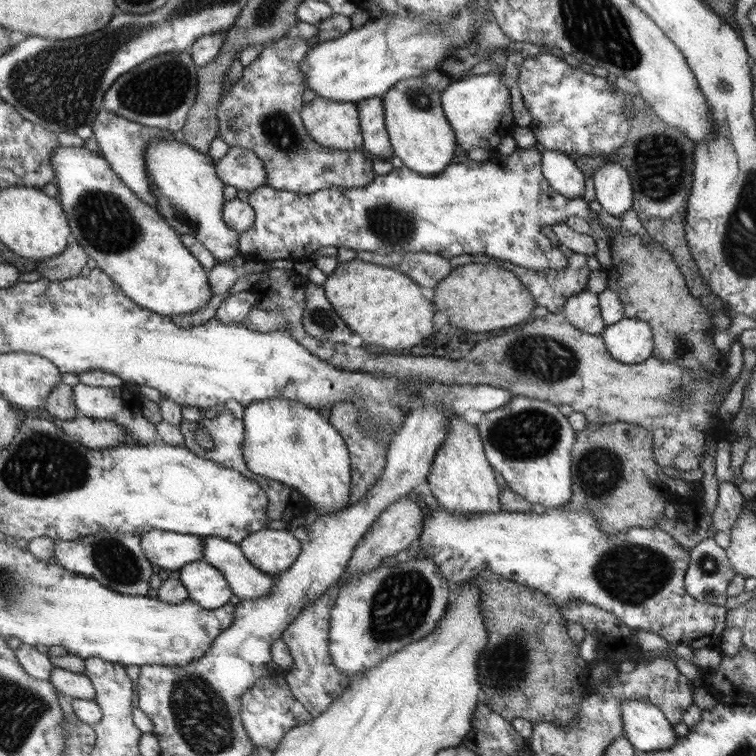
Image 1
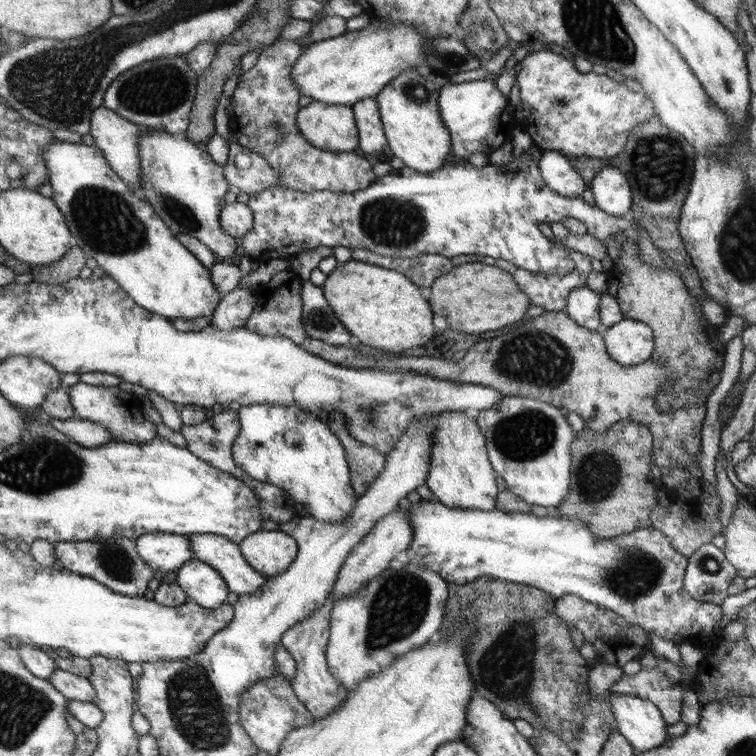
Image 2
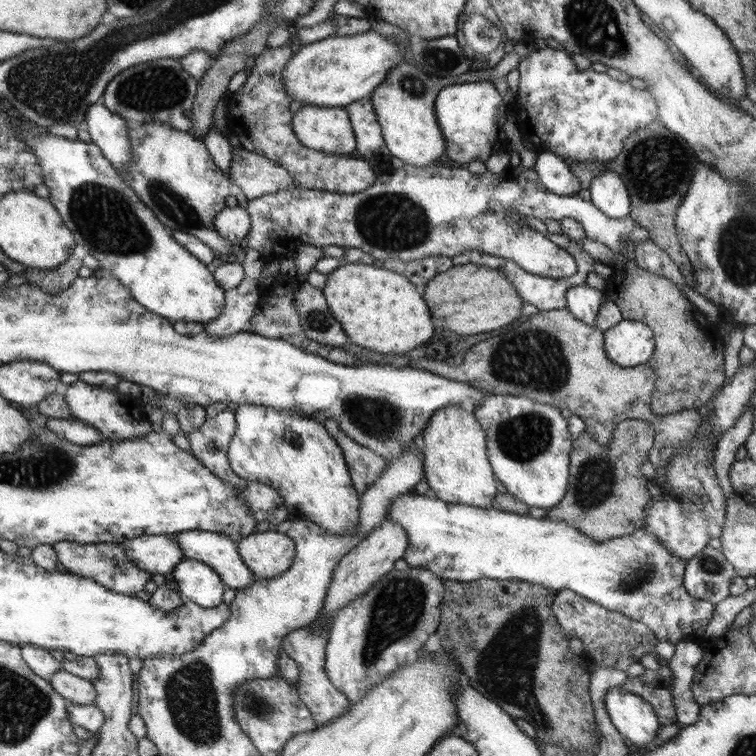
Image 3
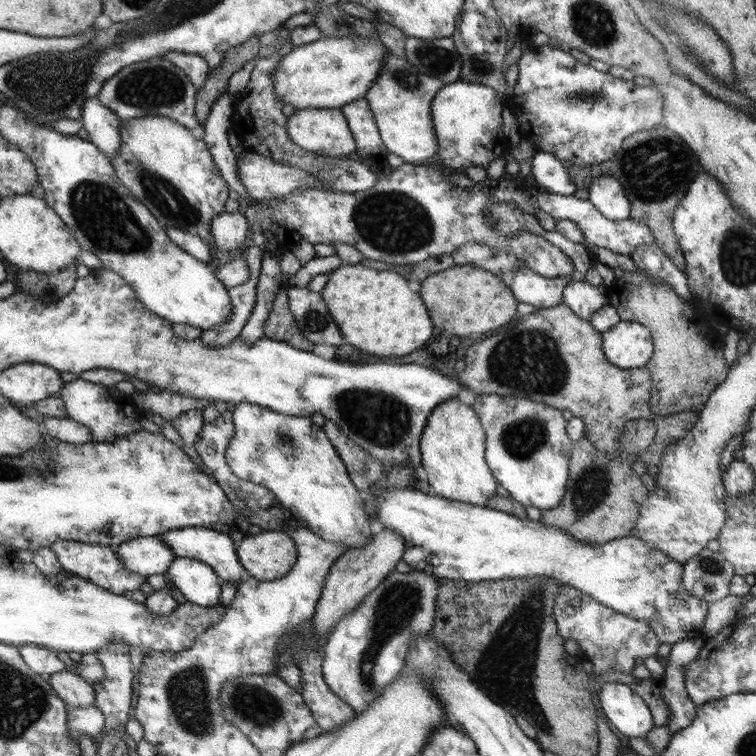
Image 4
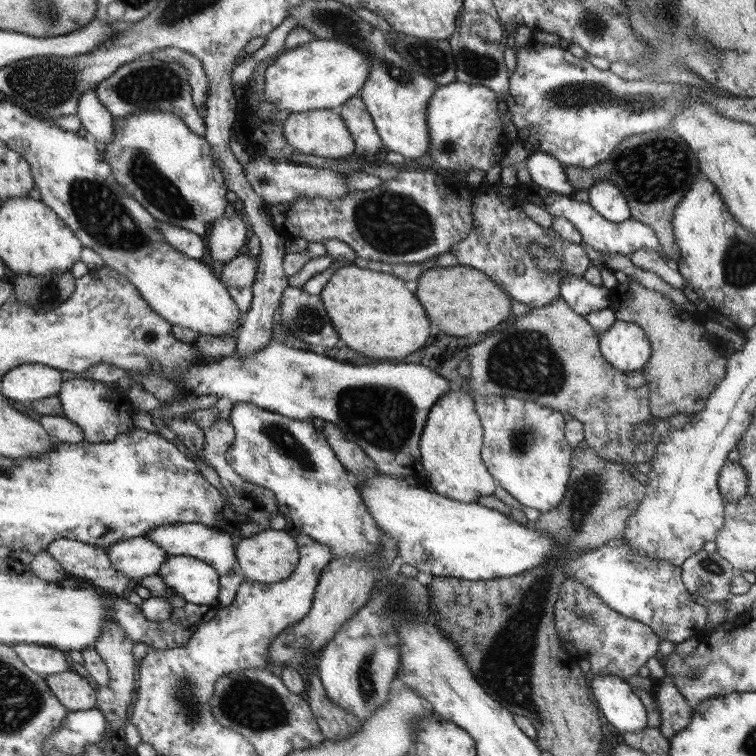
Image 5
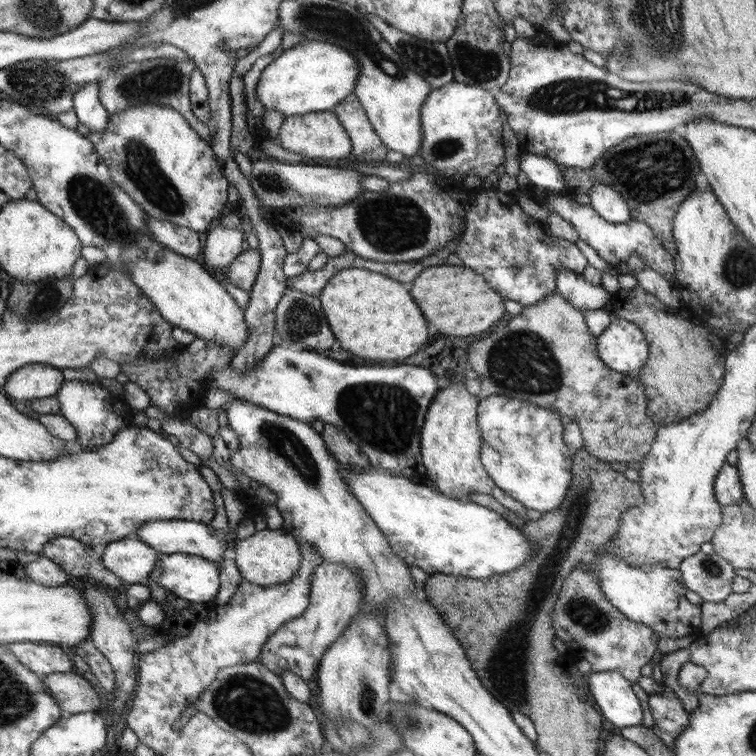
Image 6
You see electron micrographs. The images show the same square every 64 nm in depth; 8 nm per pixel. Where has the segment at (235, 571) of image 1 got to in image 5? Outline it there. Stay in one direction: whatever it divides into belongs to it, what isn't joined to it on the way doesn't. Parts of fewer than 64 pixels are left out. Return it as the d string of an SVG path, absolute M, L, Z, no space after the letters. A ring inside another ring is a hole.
M194 522L168 524L168 526L154 528L153 531L147 532L145 537L153 540L158 547L165 549L169 555L194 556L198 560L208 562L218 573L222 573L222 576L227 576L227 574L237 570L237 555L234 553L232 538L228 533L210 528L209 525Z

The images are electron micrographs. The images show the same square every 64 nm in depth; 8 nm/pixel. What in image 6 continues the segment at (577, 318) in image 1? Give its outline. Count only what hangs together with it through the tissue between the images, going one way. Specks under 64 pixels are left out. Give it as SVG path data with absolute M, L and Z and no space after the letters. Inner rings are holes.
M566 268L557 271L557 292L581 309L583 314L585 311L604 309L612 295L602 285L586 282L581 273Z

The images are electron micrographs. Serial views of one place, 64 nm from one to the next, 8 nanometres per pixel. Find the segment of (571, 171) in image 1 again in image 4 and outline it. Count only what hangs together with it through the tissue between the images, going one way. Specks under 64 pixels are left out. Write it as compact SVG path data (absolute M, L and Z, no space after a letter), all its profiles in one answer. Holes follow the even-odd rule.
M536 151L531 158L531 175L548 192L562 196L572 196L576 192L576 182L570 178L569 166L548 152Z

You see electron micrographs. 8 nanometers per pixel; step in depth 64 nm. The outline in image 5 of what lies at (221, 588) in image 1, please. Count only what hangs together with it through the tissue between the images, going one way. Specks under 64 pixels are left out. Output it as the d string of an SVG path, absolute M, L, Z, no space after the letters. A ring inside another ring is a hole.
M169 555L169 558L162 564L158 575L162 578L171 594L175 592L185 601L198 605L214 605L218 600L218 572L213 565L204 560L198 560L194 556Z

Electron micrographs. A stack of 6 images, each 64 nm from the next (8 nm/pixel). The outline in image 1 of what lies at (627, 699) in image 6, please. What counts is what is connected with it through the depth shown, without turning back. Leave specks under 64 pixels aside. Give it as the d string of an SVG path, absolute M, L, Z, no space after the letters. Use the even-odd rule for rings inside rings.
M626 700L621 707L625 737L638 751L670 750L680 736L656 705L644 700Z

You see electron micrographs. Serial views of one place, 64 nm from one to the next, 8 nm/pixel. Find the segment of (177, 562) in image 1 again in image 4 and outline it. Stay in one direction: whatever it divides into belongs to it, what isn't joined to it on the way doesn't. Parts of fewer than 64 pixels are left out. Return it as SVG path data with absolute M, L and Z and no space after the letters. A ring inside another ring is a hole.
M160 536L130 539L119 544L116 549L129 572L146 577L166 573L170 564L178 557Z

